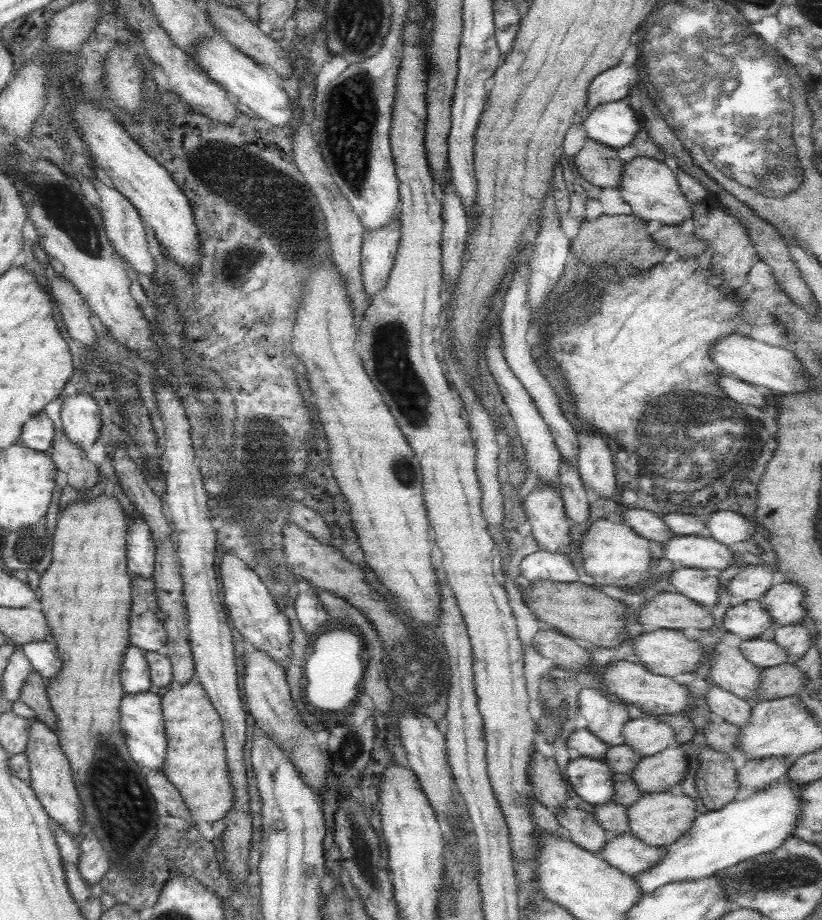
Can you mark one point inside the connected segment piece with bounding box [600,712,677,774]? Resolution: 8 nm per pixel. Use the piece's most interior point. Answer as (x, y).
(644, 736)

